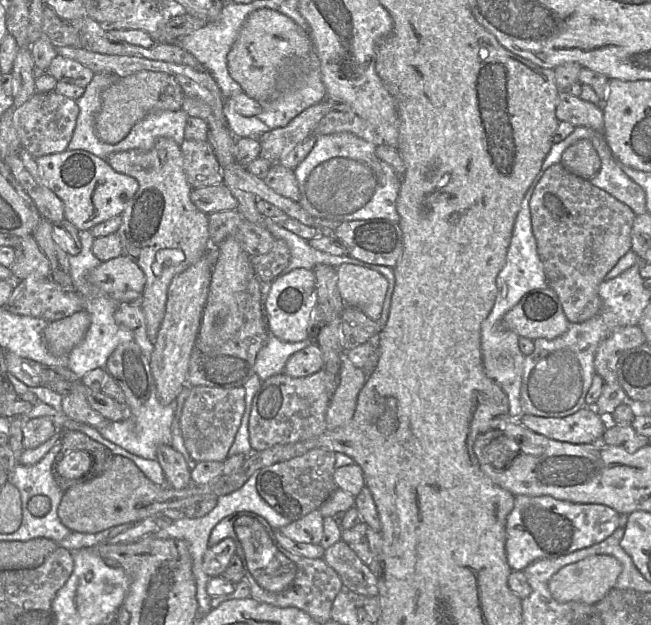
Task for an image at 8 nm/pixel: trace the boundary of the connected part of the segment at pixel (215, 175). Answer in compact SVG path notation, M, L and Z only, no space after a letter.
M184 140L181 145L184 170L192 189L223 183L221 166L208 141Z

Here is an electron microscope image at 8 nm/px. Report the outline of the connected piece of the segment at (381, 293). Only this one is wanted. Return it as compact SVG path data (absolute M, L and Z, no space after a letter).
M353 264L336 268L337 285L346 306L361 310L377 321L388 289L387 279L379 272Z

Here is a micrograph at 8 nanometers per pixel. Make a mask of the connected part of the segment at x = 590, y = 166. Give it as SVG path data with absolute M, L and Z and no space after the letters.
M580 139L568 146L562 154L561 163L569 172L587 180L601 168L600 158L590 139Z

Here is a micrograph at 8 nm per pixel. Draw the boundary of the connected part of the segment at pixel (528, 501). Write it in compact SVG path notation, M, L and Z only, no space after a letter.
M515 496L513 510L506 522L506 556L512 570L523 571L530 564L543 559L556 559L574 551L588 548L608 538L618 527L620 514L602 504L581 504L559 500L551 496Z

